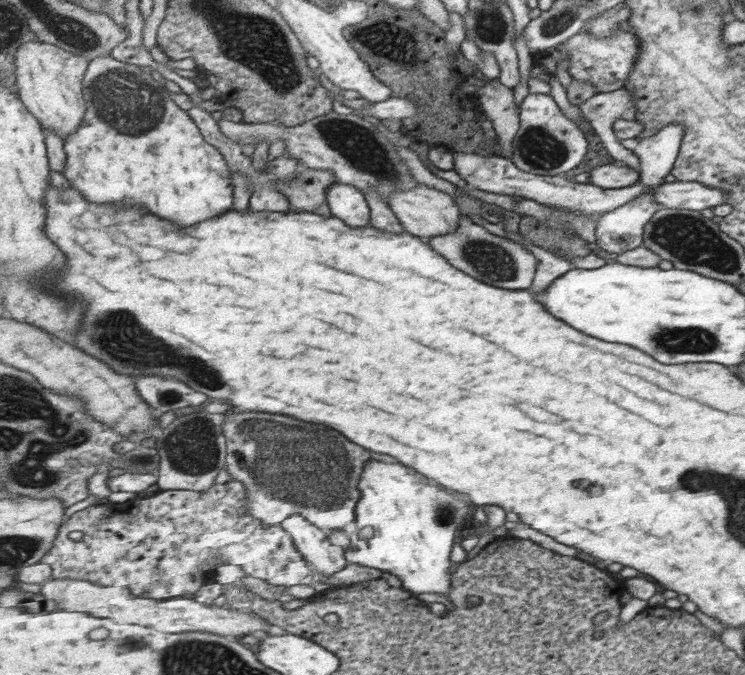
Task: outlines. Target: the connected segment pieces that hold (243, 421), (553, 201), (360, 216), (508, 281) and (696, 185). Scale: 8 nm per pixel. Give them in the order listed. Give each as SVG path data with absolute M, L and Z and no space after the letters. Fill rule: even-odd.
M229 412L228 416L228 467L234 478L247 488L247 513L269 527L280 525L291 514L298 513L325 532L345 530L350 534L357 525L357 504L362 492L359 484L366 464L374 459L400 463L393 456L358 446L332 428L304 428L304 432L298 434L288 426L302 422L288 416L258 412ZM296 434L304 434L300 448Z
M453 152L454 170L465 180L469 188L506 194L506 196L522 196L528 200L535 200L545 206L557 206L565 210L579 210L581 214L606 214L615 208L624 206L627 202L638 198L643 192L649 192L647 186L639 180L632 186L617 189L605 189L590 182L578 183L563 175L542 176L524 172L511 161L510 158L492 154L490 156L476 153Z
M336 181L328 190L328 203L332 216L342 219L348 226L370 225L370 209L362 191L355 186Z
M470 217L460 218L460 228L457 227L456 232L432 237L427 240L427 243L435 251L445 256L451 264L461 271L465 271L465 274L472 275L478 282L488 283L489 286L501 287L506 290L529 290L532 285L537 265L535 254L520 243L492 234L488 229L474 223Z
M694 181L664 182L653 192L653 199L663 208L701 211L724 203L727 190Z

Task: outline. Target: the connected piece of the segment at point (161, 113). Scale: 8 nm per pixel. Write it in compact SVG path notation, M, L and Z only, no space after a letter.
M114 56L100 57L91 62L84 82L86 84L85 96L89 105L88 114L86 122L82 123L81 129L66 140L69 160L64 175L69 179L72 186L86 194L86 198L90 198L92 202L100 202L100 204L104 204L104 202L108 202L108 204L140 204L140 206L150 208L150 212L154 212L162 218L174 220L180 226L194 226L198 222L216 218L216 216L220 216L220 214L234 208L234 178L232 178L234 170L232 170L225 153L206 140L203 130L193 119L193 116L189 111L180 108L176 104L176 100L172 98L173 93L166 89L165 84L162 84L163 82L158 82L154 78L153 72L148 73L142 66L122 62Z

